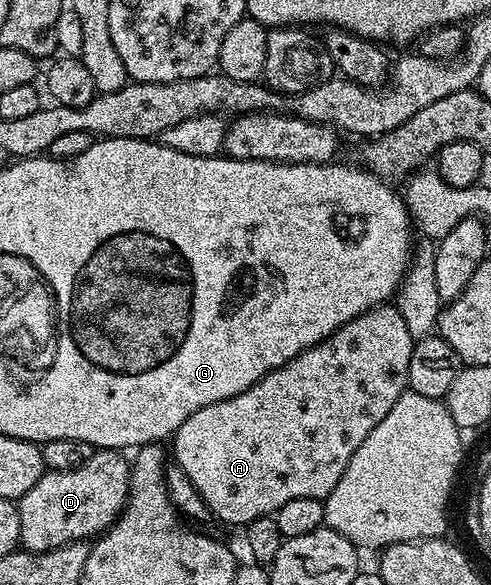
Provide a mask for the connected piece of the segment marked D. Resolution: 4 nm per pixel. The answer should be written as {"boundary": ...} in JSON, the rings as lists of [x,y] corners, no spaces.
{"boundary":[[[97,449],[82,468],[70,472],[44,473],[18,500],[20,546],[33,554],[53,550],[71,542],[103,535],[128,505],[128,481],[132,475],[129,459],[119,450]]]}

